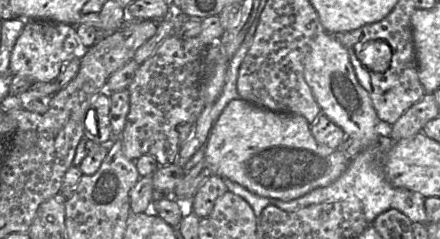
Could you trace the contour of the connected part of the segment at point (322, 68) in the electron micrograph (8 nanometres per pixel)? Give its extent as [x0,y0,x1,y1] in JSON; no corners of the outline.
[304,32,380,140]

